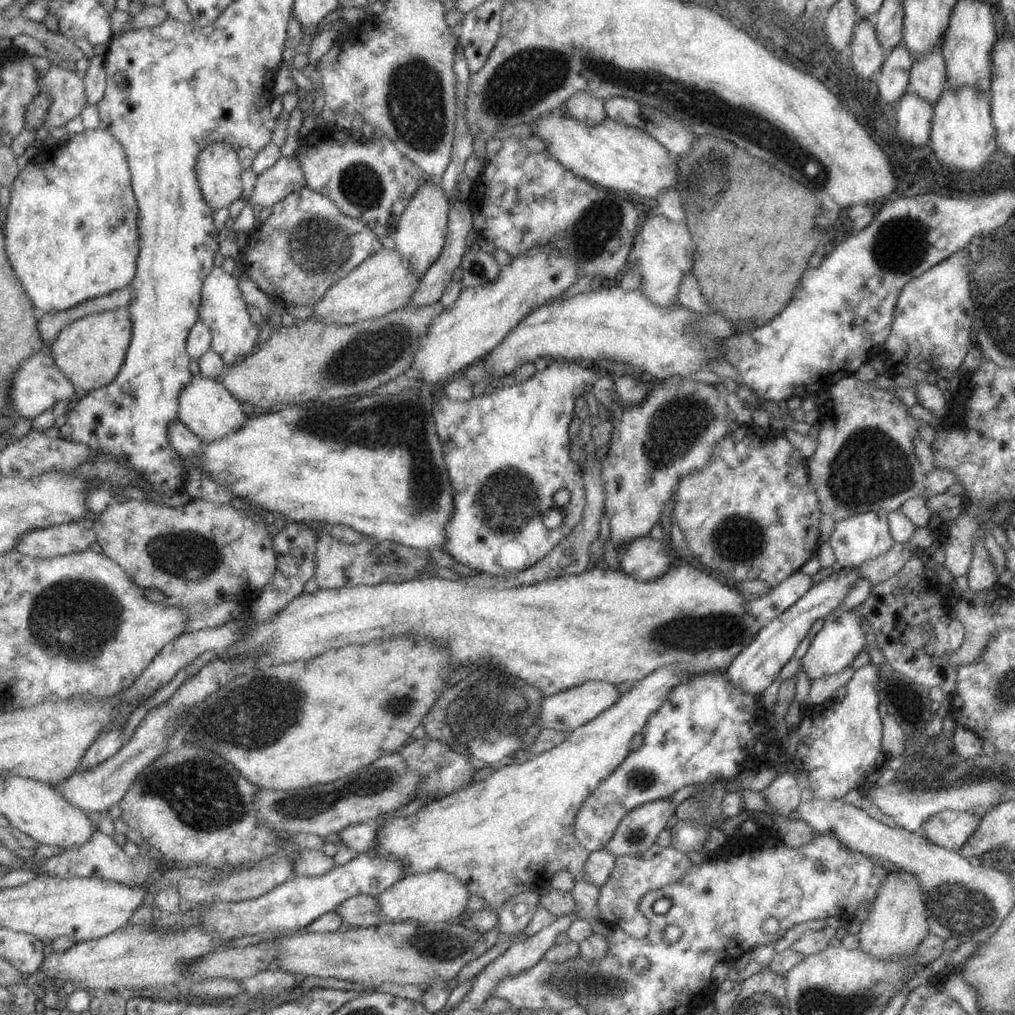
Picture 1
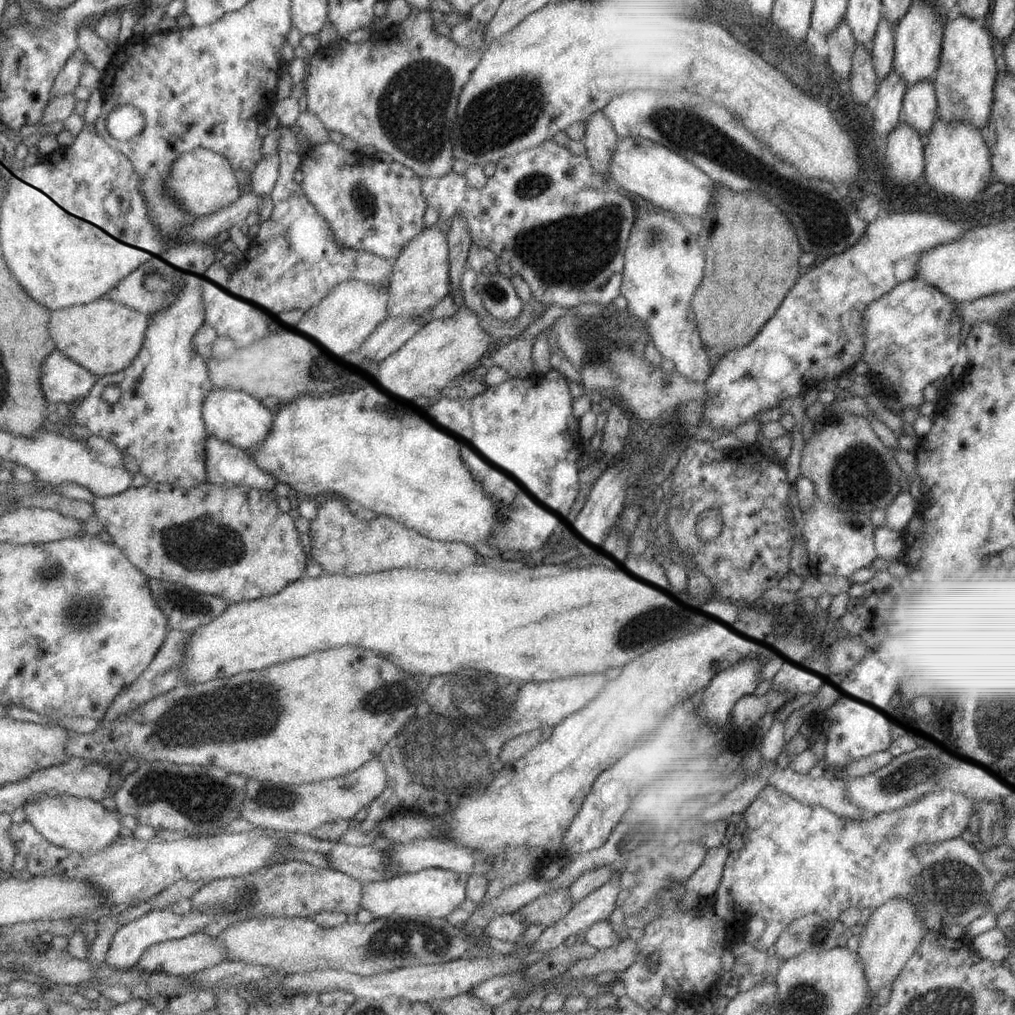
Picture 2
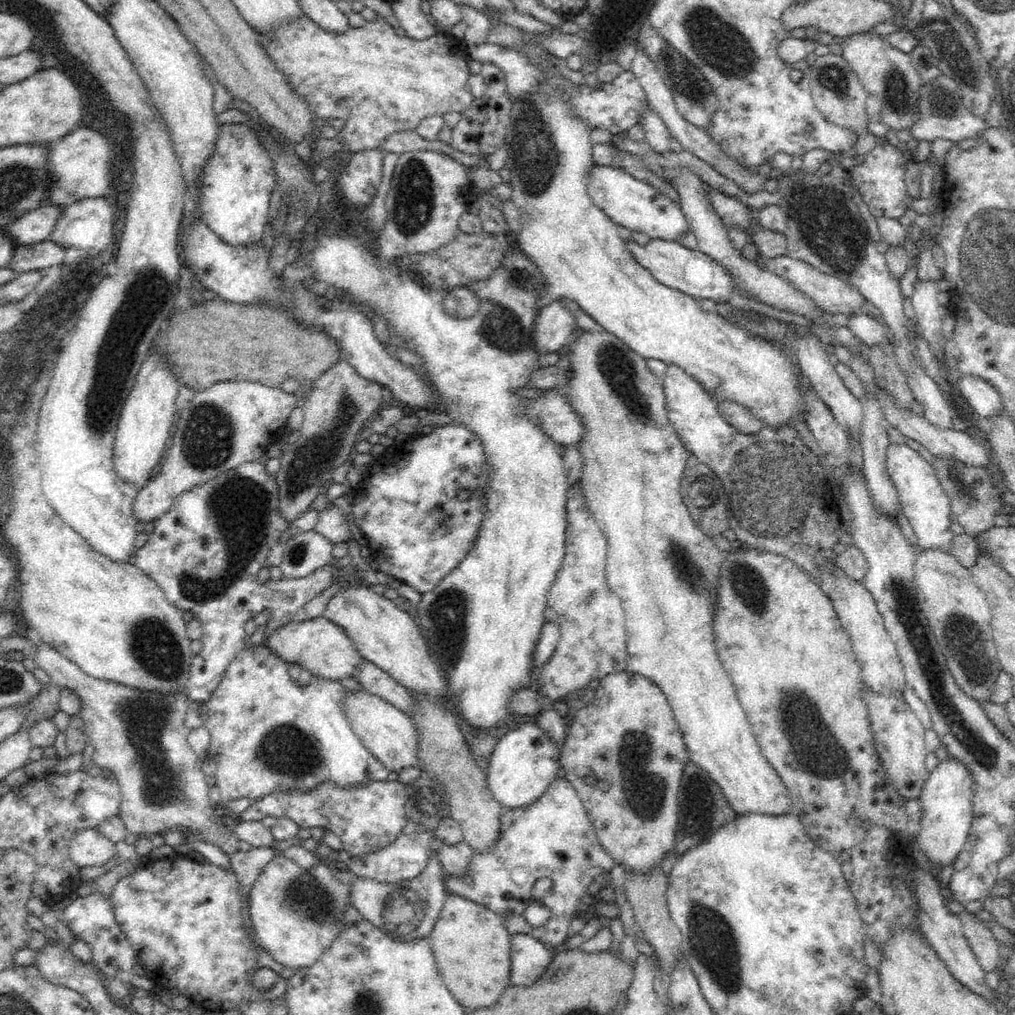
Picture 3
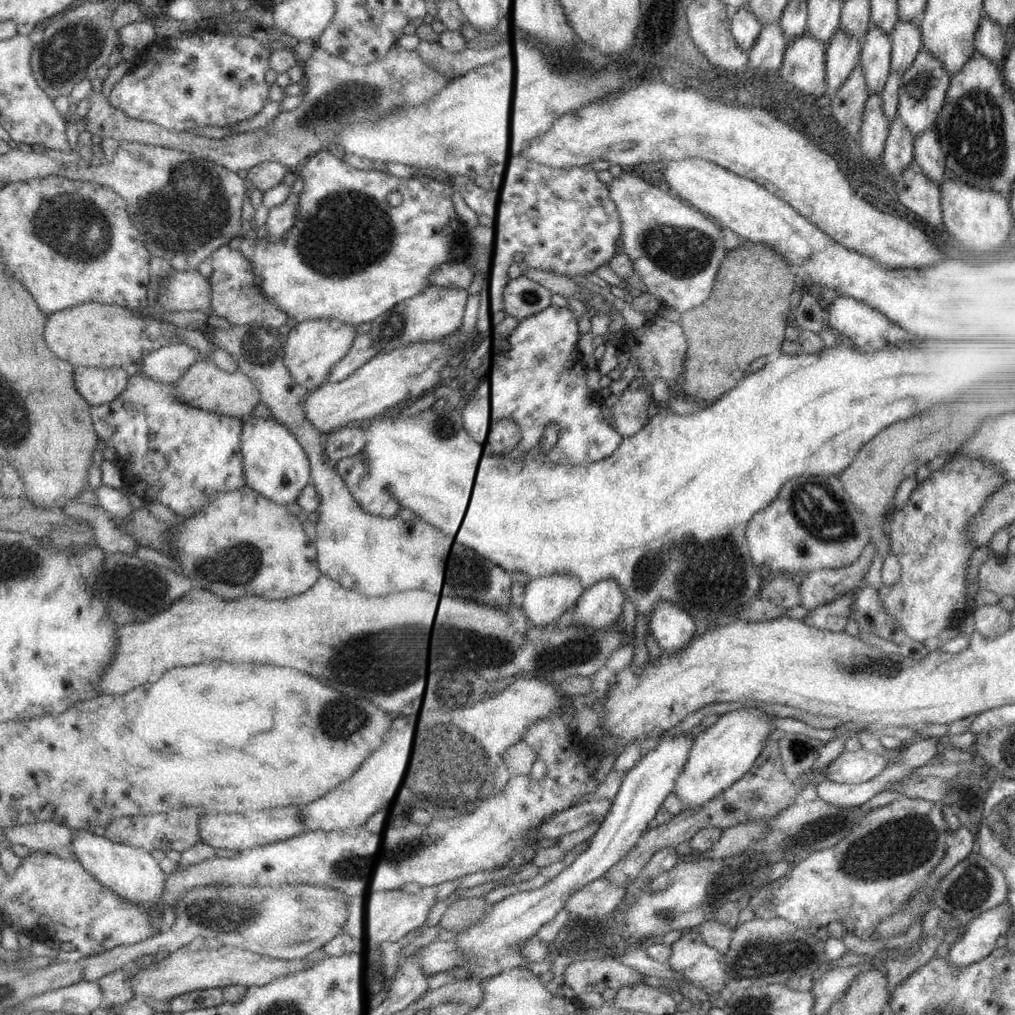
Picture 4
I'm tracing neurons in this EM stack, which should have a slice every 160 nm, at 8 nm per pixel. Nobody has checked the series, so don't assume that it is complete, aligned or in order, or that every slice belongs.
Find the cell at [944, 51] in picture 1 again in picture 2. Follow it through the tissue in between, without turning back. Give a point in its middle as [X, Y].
[963, 83]

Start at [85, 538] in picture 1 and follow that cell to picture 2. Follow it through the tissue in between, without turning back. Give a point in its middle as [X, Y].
[27, 525]

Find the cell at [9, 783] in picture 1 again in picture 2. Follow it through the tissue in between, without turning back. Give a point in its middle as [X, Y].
[82, 824]

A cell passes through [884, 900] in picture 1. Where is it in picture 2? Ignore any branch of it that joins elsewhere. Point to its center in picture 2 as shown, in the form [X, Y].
[893, 932]

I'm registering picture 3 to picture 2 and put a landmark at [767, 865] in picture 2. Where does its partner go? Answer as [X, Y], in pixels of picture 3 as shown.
[776, 153]

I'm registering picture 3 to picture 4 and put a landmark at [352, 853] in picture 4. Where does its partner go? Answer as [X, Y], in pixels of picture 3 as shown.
[879, 572]

